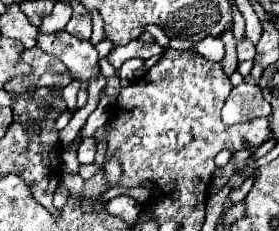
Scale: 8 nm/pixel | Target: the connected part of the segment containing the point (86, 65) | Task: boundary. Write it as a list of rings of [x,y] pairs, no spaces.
[[[61,31],[61,33],[39,33],[37,35],[37,45],[63,61],[63,65],[69,69],[71,75],[81,79],[83,83],[89,83],[89,79],[97,79],[99,75],[99,53],[91,45],[91,41],[71,37],[71,33]]]

